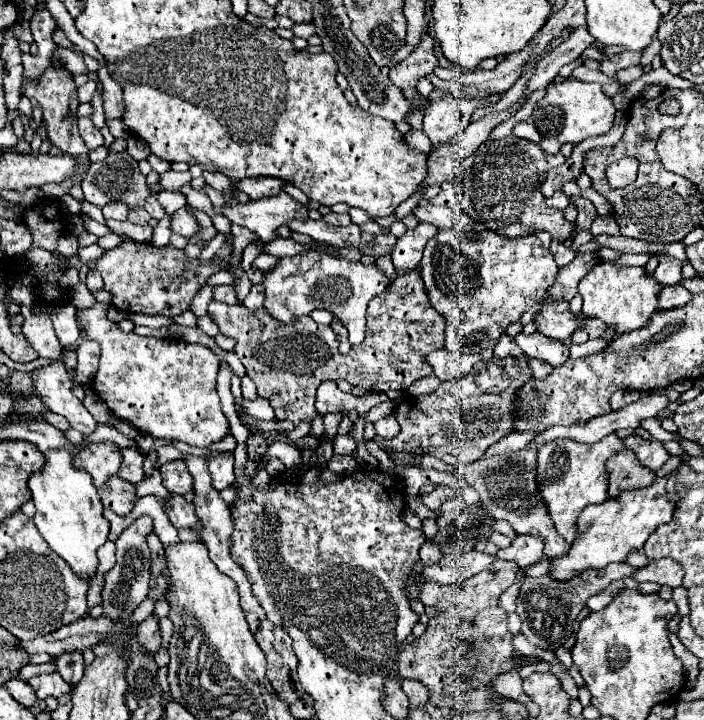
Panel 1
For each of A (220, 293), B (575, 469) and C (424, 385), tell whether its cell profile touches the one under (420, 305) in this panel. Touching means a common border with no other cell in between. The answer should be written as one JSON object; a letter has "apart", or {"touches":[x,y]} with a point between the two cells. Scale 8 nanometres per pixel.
{"A":{"touches":[223,302]},"B":"apart","C":{"touches":[416,381]}}

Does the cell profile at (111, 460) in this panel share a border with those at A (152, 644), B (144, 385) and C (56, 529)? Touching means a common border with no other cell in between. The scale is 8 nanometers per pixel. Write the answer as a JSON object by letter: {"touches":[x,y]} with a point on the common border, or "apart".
{"A":"apart","B":"apart","C":{"touches":[87,473]}}

